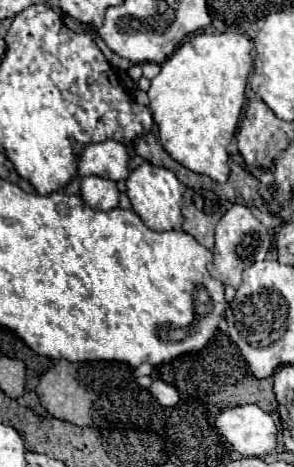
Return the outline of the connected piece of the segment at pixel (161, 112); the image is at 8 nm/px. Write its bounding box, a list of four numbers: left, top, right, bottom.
[147,29,253,182]

